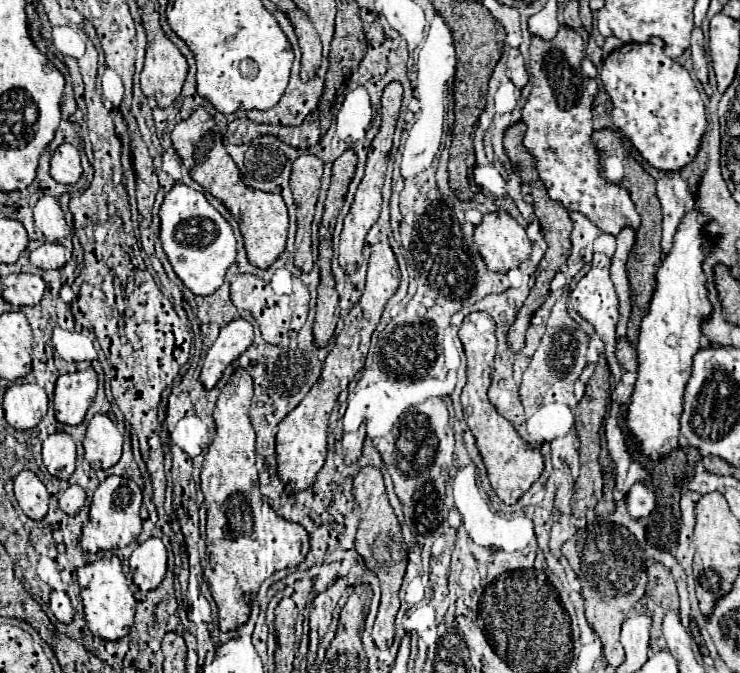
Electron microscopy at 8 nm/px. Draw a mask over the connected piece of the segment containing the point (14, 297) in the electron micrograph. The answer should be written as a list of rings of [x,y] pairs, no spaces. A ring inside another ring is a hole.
[[[20,273],[16,285],[12,287],[4,287],[2,297],[10,303],[10,305],[38,305],[42,295],[44,295],[44,281],[40,275],[32,275],[32,273]]]

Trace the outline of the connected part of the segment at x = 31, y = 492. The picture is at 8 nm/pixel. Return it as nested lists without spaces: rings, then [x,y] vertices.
[[[22,469],[14,477],[14,495],[20,505],[20,509],[32,517],[32,519],[42,519],[48,511],[48,491],[46,485],[36,477],[34,471]]]

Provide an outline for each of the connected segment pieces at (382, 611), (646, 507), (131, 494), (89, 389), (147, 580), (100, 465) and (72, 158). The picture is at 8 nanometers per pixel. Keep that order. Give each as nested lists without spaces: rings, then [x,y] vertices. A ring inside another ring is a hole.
[[[362,467],[360,473],[354,477],[352,493],[354,493],[354,499],[356,499],[358,509],[360,509],[360,527],[356,533],[356,551],[362,555],[366,567],[376,573],[376,577],[380,579],[380,585],[382,585],[382,601],[380,601],[378,617],[376,617],[376,623],[372,629],[372,639],[374,639],[376,647],[388,649],[394,641],[394,635],[396,635],[394,619],[396,619],[396,613],[400,609],[398,591],[402,585],[402,577],[406,573],[408,551],[406,551],[404,541],[402,541],[400,523],[394,515],[392,505],[388,503],[388,495],[384,489],[384,477],[382,477],[380,469],[378,467]]]
[[[634,483],[626,495],[626,505],[628,505],[628,511],[632,517],[636,517],[636,519],[648,517],[656,507],[654,491],[642,483]]]
[[[106,477],[94,497],[92,497],[92,505],[90,505],[90,521],[84,525],[82,529],[82,537],[80,537],[80,545],[84,551],[104,551],[104,549],[116,549],[116,547],[126,547],[130,545],[142,529],[142,519],[140,519],[140,505],[142,505],[142,491],[140,487],[126,477]]]
[[[92,367],[86,371],[60,375],[54,391],[56,419],[66,425],[80,425],[96,397],[96,387],[98,379]]]
[[[158,537],[140,543],[130,557],[130,573],[134,583],[148,591],[156,589],[166,575],[166,547]]]
[[[94,415],[86,425],[84,459],[94,469],[108,469],[122,455],[122,435],[108,415]]]
[[[60,145],[50,161],[50,175],[58,183],[76,183],[82,175],[80,153],[74,145]]]

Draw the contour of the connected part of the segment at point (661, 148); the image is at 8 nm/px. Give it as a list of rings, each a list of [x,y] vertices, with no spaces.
[[[628,43],[612,51],[602,65],[600,79],[604,89],[612,99],[612,121],[614,125],[632,141],[632,145],[642,153],[642,157],[660,171],[680,171],[690,163],[698,151],[700,137],[706,131],[704,103],[690,77],[690,73],[664,55],[664,51],[650,43]]]

